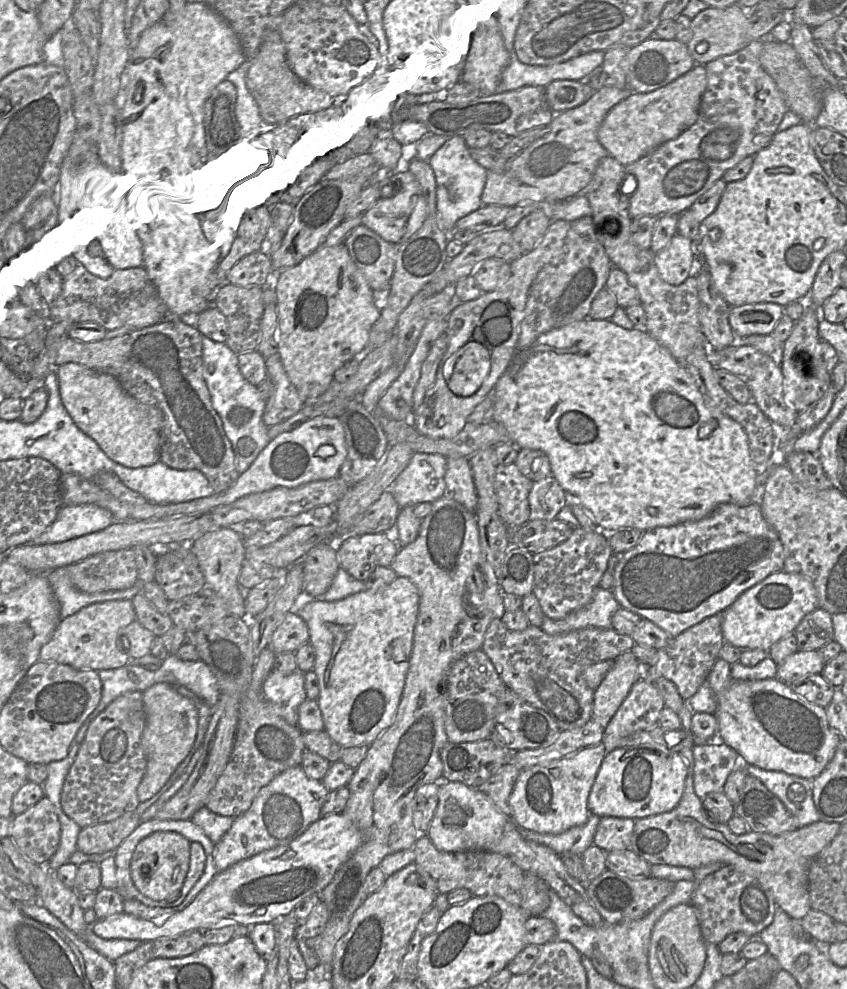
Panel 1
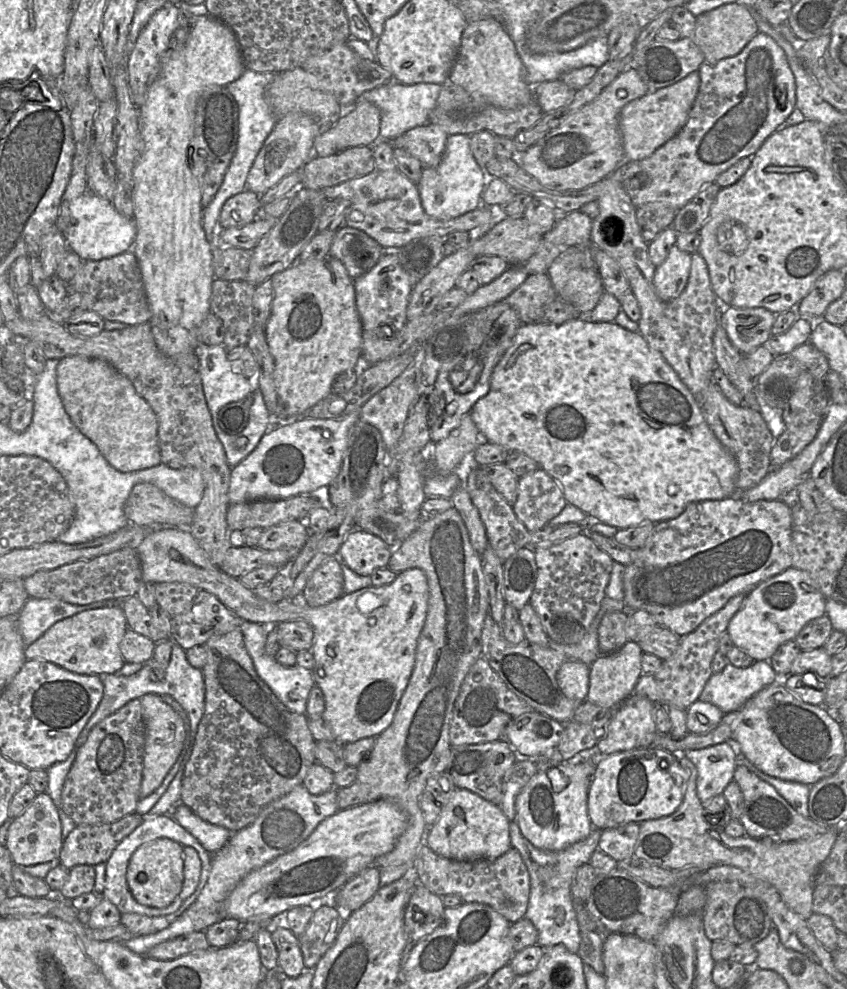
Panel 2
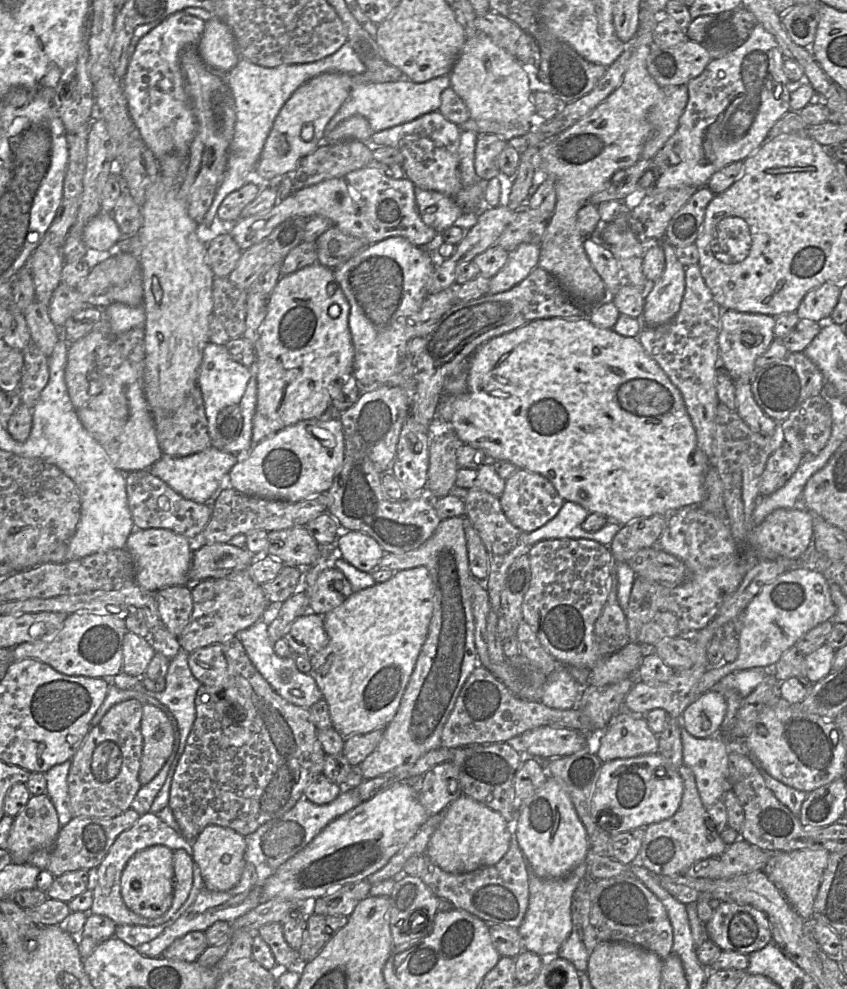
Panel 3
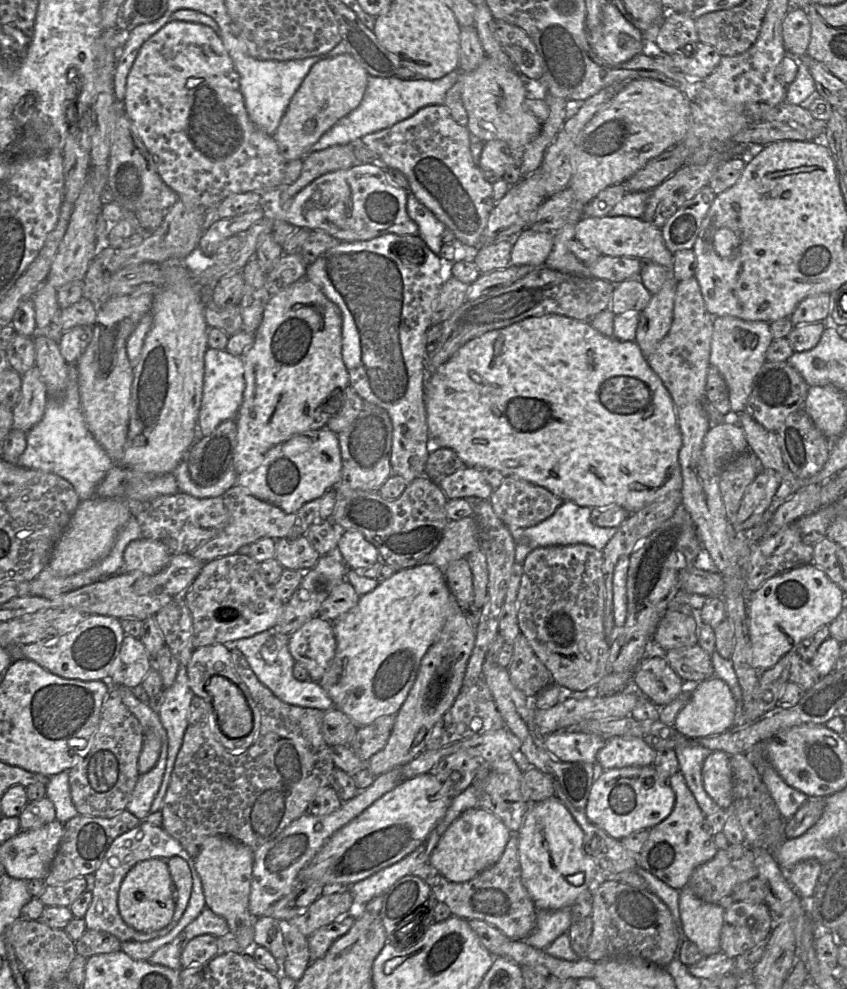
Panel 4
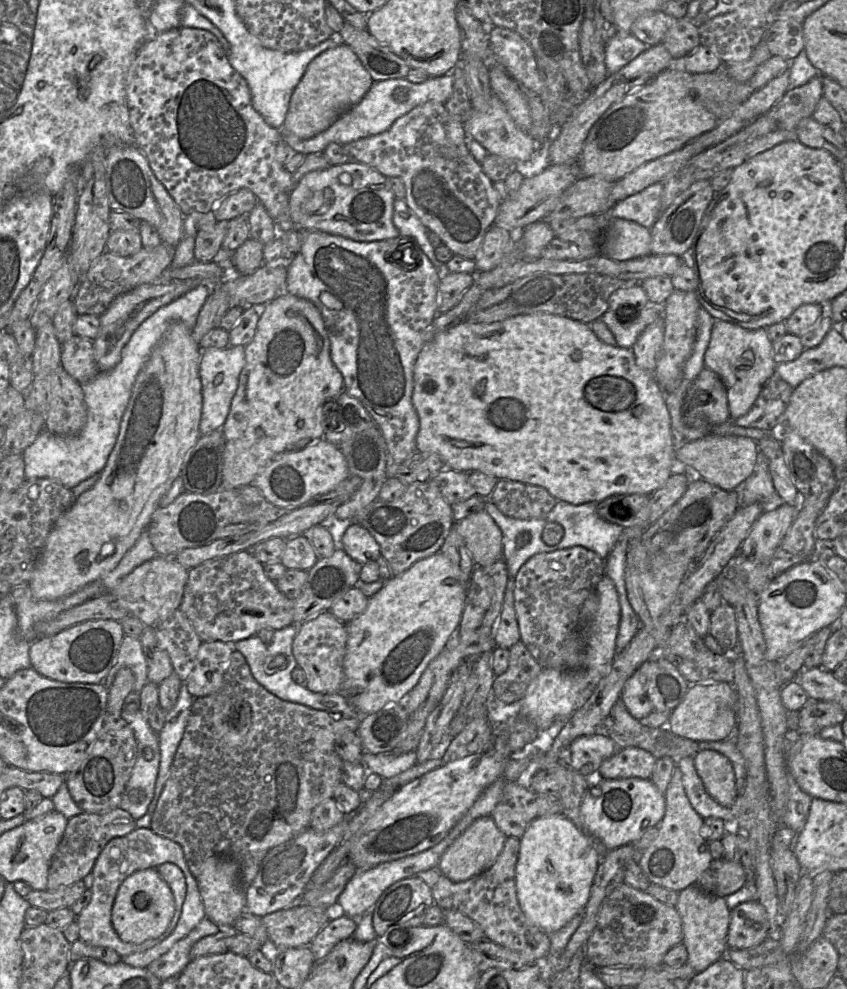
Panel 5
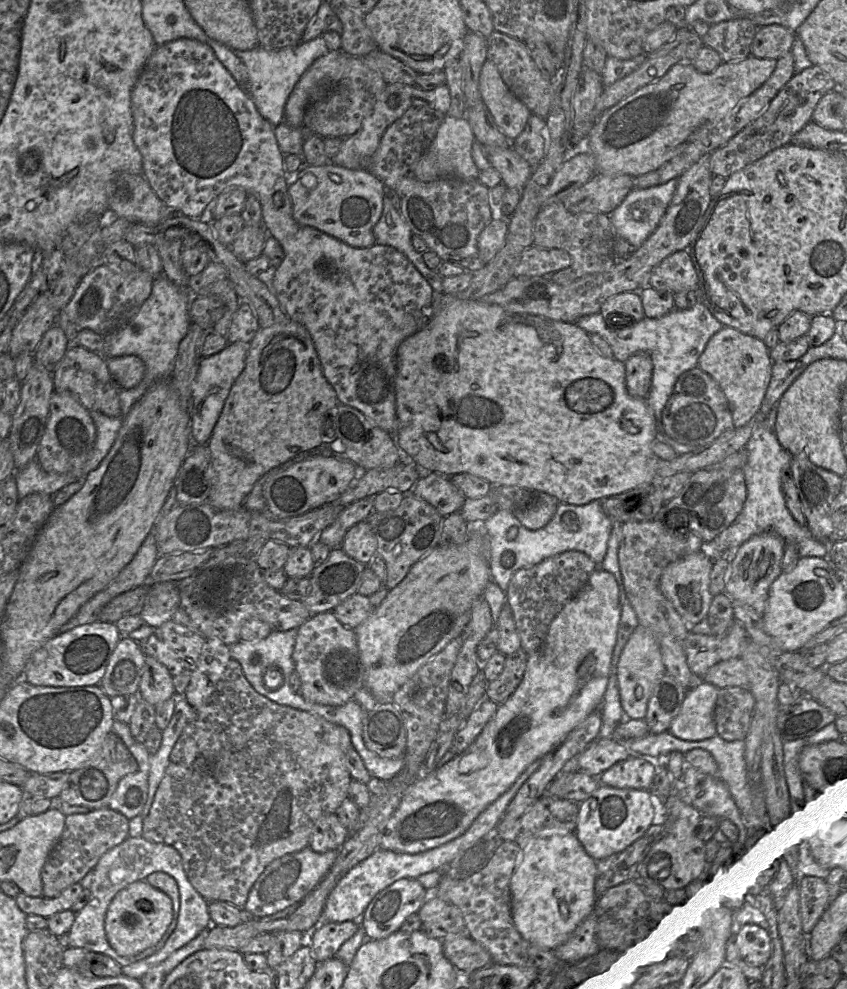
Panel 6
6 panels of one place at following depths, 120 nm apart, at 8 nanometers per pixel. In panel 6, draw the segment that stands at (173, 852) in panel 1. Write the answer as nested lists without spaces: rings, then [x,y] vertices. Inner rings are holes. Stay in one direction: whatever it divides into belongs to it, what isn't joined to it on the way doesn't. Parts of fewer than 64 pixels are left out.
[[[146,880],[136,881],[119,891],[111,901],[105,918],[106,938],[120,956],[133,956],[156,945],[172,919],[173,903],[170,897]]]

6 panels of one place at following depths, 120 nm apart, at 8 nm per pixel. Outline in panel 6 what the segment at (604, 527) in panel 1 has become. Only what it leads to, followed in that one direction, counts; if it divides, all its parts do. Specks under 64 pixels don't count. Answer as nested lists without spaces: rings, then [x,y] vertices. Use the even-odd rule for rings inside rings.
[[[437,294],[428,323],[399,345],[396,366],[397,430],[394,439],[404,457],[411,459],[418,467],[447,477],[468,473],[486,480],[493,486],[516,486],[533,492],[543,492],[557,498],[560,503],[571,505],[586,505],[594,500],[604,500],[657,482],[657,463],[661,459],[654,455],[651,449],[657,437],[657,428],[647,400],[632,397],[627,392],[625,363],[604,357],[591,342],[589,335],[576,323],[514,313],[483,300]]]

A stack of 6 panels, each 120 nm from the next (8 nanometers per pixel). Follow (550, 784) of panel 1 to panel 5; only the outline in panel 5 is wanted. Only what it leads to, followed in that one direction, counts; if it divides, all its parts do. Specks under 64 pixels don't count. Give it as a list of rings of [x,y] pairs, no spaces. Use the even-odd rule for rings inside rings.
[[[563,814],[533,820],[520,838],[516,864],[518,902],[527,920],[547,934],[559,931],[577,915],[583,914],[584,917],[601,862],[593,839],[589,833],[582,833]]]

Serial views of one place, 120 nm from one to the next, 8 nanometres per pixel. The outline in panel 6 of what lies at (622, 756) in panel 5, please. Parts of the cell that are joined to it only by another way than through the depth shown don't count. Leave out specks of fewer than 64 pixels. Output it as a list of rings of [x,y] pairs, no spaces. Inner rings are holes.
[[[630,756],[616,763],[600,775],[602,785],[618,789],[649,791],[655,778],[656,769],[650,762]]]

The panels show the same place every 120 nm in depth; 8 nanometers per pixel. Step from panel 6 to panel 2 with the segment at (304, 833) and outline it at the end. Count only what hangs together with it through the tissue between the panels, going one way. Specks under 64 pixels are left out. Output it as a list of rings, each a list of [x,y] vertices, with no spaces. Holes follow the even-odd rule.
[[[239,627],[218,637],[209,638],[204,645],[207,650],[207,660],[202,668],[205,687],[204,713],[199,722],[188,759],[184,766],[179,804],[188,807],[202,820],[224,827],[231,833],[234,833],[253,823],[268,804],[285,796],[296,786],[303,784],[309,768],[317,762],[315,756],[316,741],[309,730],[307,715],[294,713],[289,710],[258,676],[253,661],[245,647],[243,634]]]

